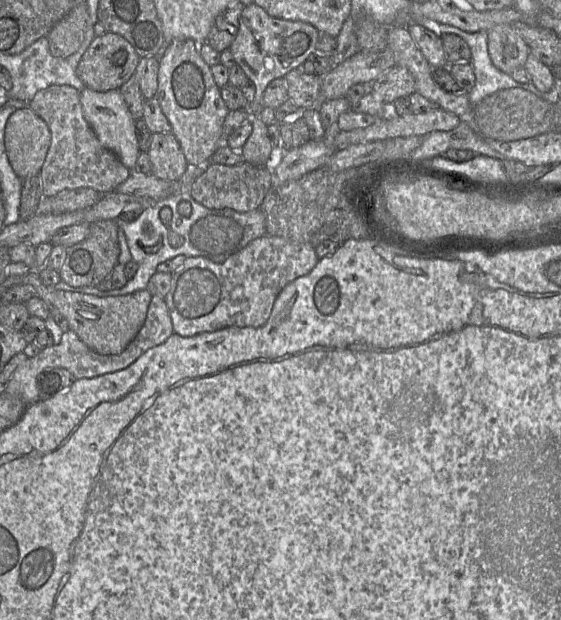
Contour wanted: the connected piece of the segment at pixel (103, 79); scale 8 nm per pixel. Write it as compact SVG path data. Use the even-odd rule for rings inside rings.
M106 31L103 36L95 37L91 42L77 66L76 73L84 86L94 91L119 90L135 73L140 59L141 57L126 39Z

